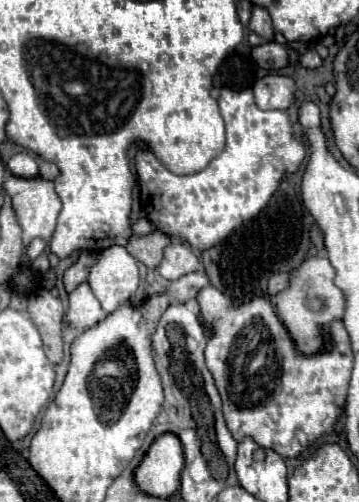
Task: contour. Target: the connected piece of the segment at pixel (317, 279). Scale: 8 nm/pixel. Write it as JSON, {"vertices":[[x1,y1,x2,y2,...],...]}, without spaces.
{"vertices":[[309,257,301,263,291,277,291,287,277,293,273,303,277,307,277,315,285,323,287,331,297,343,297,349,305,355,317,353,323,347,323,327,335,319,343,317,343,293,335,287,335,269,331,267,327,257]]}

